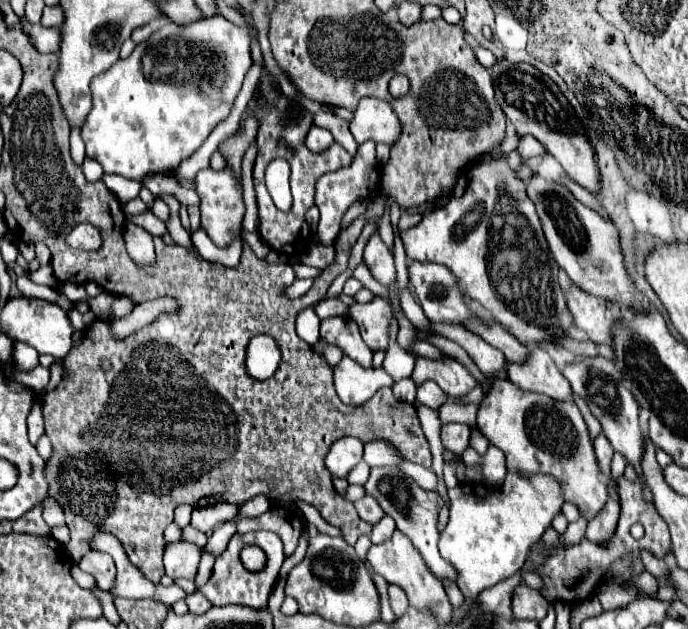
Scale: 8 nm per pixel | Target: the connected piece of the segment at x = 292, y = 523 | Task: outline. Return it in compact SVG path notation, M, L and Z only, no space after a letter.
M282 507L266 511L258 517L244 517L244 515L236 515L234 517L236 523L236 533L248 533L248 531L258 531L258 529L266 529L266 531L274 531L276 535L280 535L282 543L284 543L284 555L292 555L298 539L302 535L302 521L298 515L294 515L292 511L286 511Z

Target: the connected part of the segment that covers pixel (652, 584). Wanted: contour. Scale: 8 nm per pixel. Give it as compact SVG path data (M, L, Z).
M648 571L640 573L638 577L634 577L634 583L640 591L646 591L648 595L656 595L658 593L658 581L654 575L648 575Z

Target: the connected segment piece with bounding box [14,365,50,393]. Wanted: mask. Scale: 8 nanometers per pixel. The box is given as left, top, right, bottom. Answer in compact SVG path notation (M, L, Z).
M38 365L30 373L18 373L18 371L14 371L14 379L20 381L20 383L24 383L24 385L28 385L32 391L40 393L48 385L48 381L50 381L50 369Z

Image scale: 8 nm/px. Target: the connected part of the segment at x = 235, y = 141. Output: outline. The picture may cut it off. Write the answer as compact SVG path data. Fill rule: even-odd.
M248 117L244 131L232 135L230 139L226 139L226 141L220 145L220 151L224 153L228 165L236 171L236 177L240 177L240 159L242 159L244 151L248 149L250 141L256 137L258 127L260 127L260 121L258 121L256 117Z

